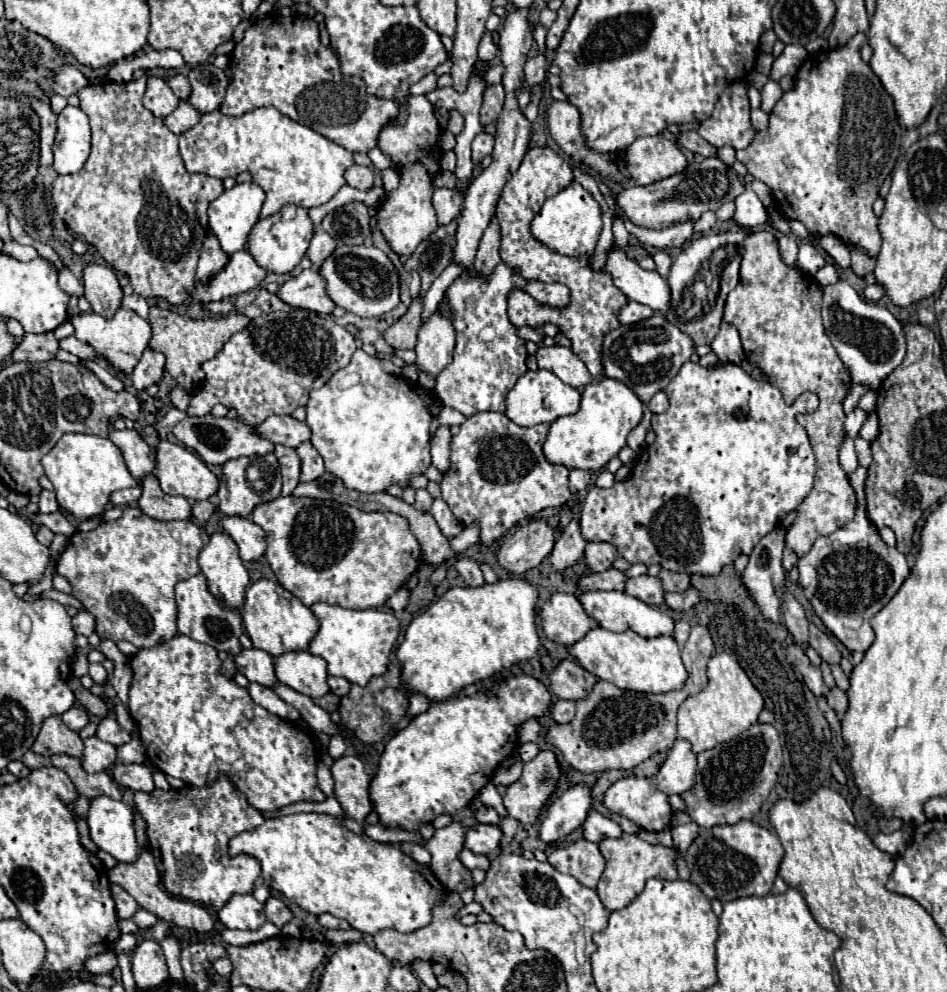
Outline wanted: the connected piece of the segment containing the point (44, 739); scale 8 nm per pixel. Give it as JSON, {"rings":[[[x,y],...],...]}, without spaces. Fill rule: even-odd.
{"rings":[[[53,715],[43,721],[43,727],[33,743],[33,751],[45,755],[45,749],[49,755],[69,755],[69,757],[81,757],[83,755],[83,739],[77,731],[71,731],[59,715]]]}

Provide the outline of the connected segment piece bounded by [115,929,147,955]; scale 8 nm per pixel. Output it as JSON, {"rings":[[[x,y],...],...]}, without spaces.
{"rings":[[[141,929],[141,931],[135,933],[135,935],[121,935],[121,937],[115,941],[115,951],[123,951],[123,953],[131,955],[131,951],[135,949],[135,943],[137,943],[137,939],[139,939],[139,935],[141,935],[143,931],[147,931],[147,929]]]}

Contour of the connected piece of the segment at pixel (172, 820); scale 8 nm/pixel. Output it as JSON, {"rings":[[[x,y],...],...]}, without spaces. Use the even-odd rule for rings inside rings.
{"rings":[[[219,775],[207,787],[153,789],[151,793],[135,791],[135,807],[147,821],[149,847],[163,887],[171,895],[217,911],[231,895],[253,891],[253,883],[261,875],[261,863],[251,855],[231,857],[227,843],[241,831],[263,825],[265,817],[247,803],[247,797],[231,783],[229,775]]]}

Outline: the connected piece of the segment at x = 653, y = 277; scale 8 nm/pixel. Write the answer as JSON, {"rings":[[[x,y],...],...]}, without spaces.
{"rings":[[[613,219],[613,235],[615,235],[615,249],[609,253],[607,257],[607,271],[613,275],[613,283],[615,287],[619,287],[631,301],[637,301],[637,303],[643,303],[643,305],[649,305],[653,311],[665,315],[671,307],[671,287],[667,283],[665,277],[661,277],[657,271],[645,271],[637,265],[637,261],[629,259],[621,247],[629,243],[629,231],[625,229],[623,221],[619,219]]]}

